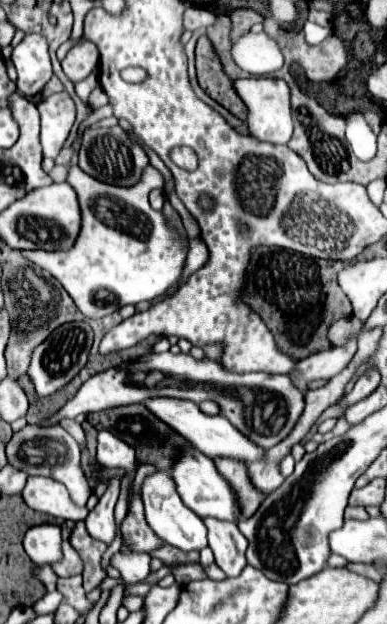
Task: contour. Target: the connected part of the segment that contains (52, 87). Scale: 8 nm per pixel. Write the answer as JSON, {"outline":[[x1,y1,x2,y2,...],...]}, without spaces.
{"outline":[[53,75,50,81,46,84,43,90,39,93,40,99,35,98,35,102,38,103,41,100,44,100,45,97,49,97,52,94,61,92,64,89,63,84,58,79,57,76]]}

